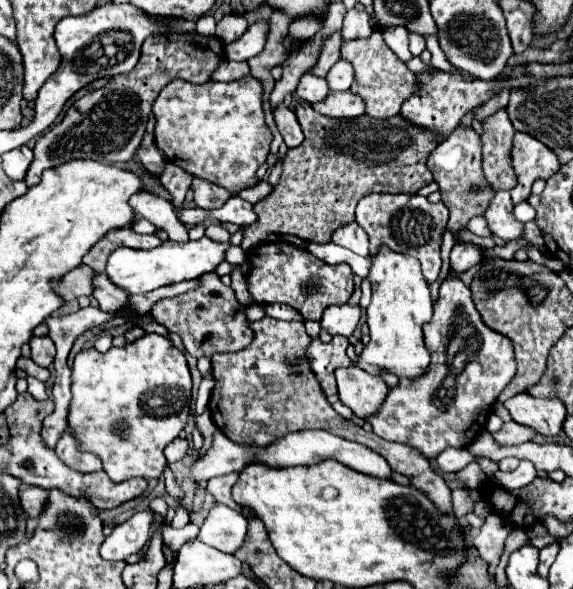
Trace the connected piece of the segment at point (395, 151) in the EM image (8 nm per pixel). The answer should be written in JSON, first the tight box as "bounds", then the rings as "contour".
{"bounds":[241,102,439,250],"contour":[[[297,102],[297,120],[305,140],[299,148],[287,152],[283,174],[273,192],[253,206],[257,222],[245,226],[241,248],[253,250],[269,234],[297,236],[307,242],[327,244],[331,234],[355,220],[357,202],[373,192],[415,194],[431,182],[427,158],[439,144],[437,134],[419,128],[395,114],[385,120],[359,116],[351,120],[335,120],[317,114],[311,104]]]}

